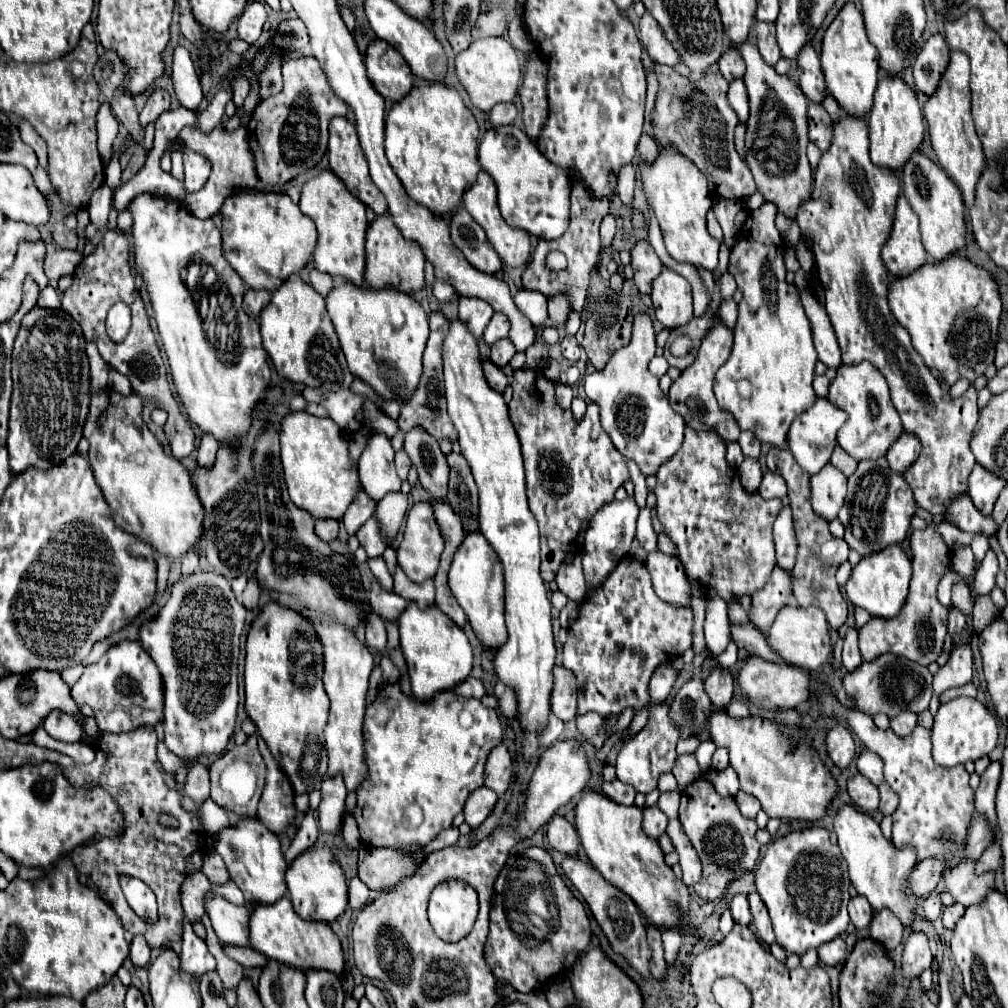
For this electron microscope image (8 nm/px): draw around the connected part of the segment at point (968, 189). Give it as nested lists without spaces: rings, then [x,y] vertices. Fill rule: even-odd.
[[[951,50],[951,62],[947,70],[943,72],[943,78],[939,82],[939,90],[935,90],[925,106],[923,114],[929,124],[929,136],[933,150],[937,154],[939,166],[947,172],[947,176],[959,186],[965,206],[971,208],[975,186],[979,176],[983,174],[985,156],[983,146],[977,138],[975,126],[971,122],[971,90],[969,90],[969,58],[961,50]]]

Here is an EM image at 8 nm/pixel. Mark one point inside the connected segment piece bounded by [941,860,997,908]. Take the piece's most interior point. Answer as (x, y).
(968, 889)

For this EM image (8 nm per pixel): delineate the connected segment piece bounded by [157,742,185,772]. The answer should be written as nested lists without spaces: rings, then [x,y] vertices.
[[[159,742],[159,744],[157,744],[157,758],[159,758],[159,762],[163,764],[163,768],[165,768],[167,772],[177,772],[177,770],[185,764],[181,758],[177,758],[175,754],[171,754],[171,752],[167,750],[165,742]]]

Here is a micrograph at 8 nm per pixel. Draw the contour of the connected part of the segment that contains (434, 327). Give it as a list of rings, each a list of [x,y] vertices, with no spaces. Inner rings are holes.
[[[437,312],[437,314],[431,314],[429,316],[429,326],[431,326],[431,336],[429,336],[429,342],[427,342],[427,348],[425,348],[425,356],[423,356],[423,376],[421,376],[421,382],[419,382],[419,388],[415,390],[411,402],[403,404],[401,406],[401,416],[397,420],[399,428],[403,432],[409,432],[413,428],[423,428],[425,432],[429,432],[435,440],[451,440],[455,442],[457,440],[457,430],[447,414],[447,402],[445,402],[445,394],[443,394],[443,360],[441,360],[441,342],[447,334],[447,318]]]

